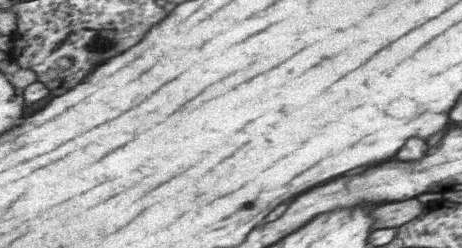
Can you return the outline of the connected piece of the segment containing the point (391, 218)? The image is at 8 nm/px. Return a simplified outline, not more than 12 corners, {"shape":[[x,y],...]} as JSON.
{"shape":[[419,200],[383,204],[369,216],[371,230],[393,228],[421,212]]}

